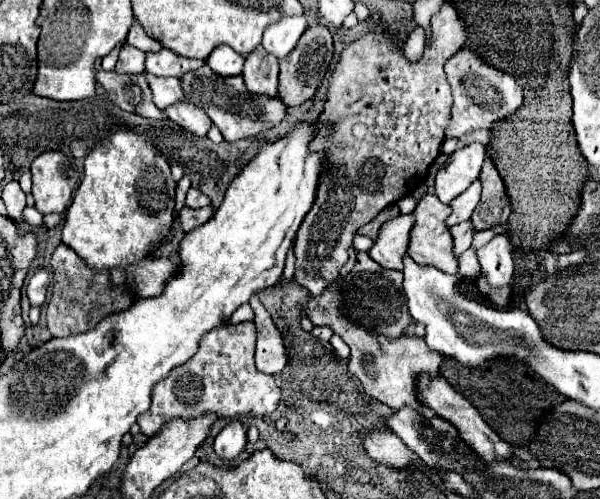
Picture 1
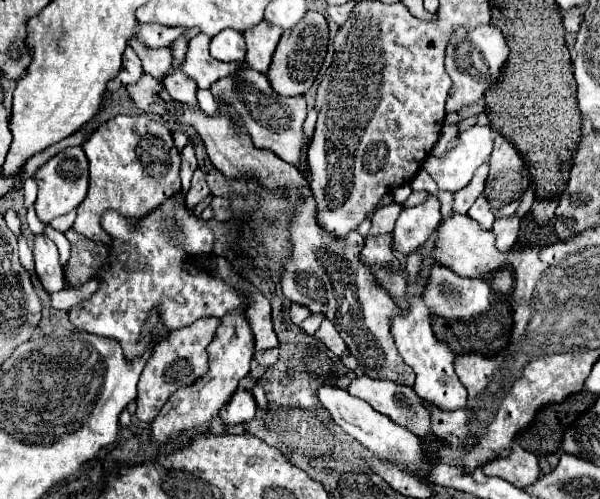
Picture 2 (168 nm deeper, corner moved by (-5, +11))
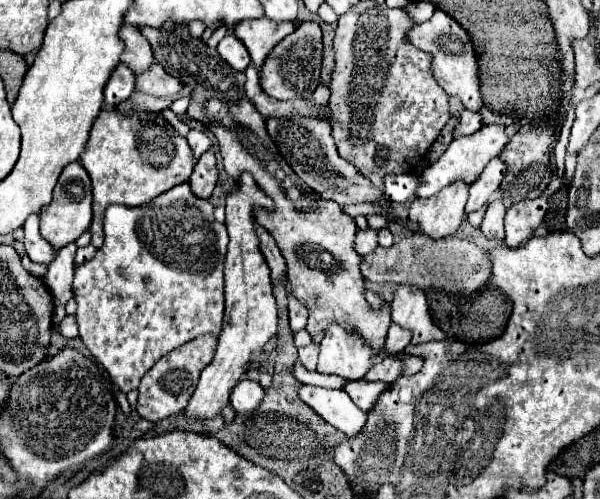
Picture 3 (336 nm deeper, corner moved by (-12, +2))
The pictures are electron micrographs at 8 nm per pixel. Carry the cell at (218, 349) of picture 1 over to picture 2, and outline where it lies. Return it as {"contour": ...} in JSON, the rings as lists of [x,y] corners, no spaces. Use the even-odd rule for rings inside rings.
{"contour":[[[203,317],[189,327],[169,333],[169,337],[153,349],[153,353],[147,359],[147,365],[141,373],[139,385],[137,385],[137,413],[135,415],[141,421],[151,423],[171,393],[175,393],[177,389],[181,389],[185,385],[191,385],[193,381],[197,381],[197,377],[205,375],[205,369],[207,369],[205,347],[213,339],[213,331],[217,327],[219,327],[217,317]]]}

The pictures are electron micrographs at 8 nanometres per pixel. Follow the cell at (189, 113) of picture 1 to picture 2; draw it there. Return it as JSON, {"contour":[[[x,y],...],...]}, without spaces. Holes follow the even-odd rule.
{"contour":[[[171,69],[171,71],[161,79],[161,85],[163,85],[163,89],[167,89],[167,93],[169,93],[175,101],[197,107],[197,99],[195,99],[197,85],[195,85],[195,81],[191,81],[185,73],[181,73],[181,69]]]}

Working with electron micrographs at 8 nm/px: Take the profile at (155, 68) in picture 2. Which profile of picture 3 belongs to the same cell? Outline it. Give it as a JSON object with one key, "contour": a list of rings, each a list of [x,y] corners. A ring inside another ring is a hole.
{"contour":[[[126,24],[120,30],[120,38],[126,44],[126,50],[122,54],[122,62],[128,64],[136,74],[144,74],[144,70],[148,70],[150,66],[156,64],[154,54],[152,54],[152,46],[142,36],[142,32],[138,28]]]}

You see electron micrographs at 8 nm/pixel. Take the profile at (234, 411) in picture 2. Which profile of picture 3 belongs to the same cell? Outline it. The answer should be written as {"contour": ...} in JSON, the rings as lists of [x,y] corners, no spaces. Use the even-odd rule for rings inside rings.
{"contour":[[[242,380],[230,396],[230,406],[236,414],[246,414],[246,412],[254,412],[260,402],[264,398],[264,390],[258,382],[252,380]]]}

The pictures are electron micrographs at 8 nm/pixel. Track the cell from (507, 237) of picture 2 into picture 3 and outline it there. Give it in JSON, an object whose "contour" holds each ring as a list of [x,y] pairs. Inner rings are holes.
{"contour":[[[544,198],[534,200],[520,200],[512,204],[506,212],[506,238],[510,248],[518,248],[528,238],[532,238],[532,232],[542,222],[544,214],[548,210],[548,202]]]}

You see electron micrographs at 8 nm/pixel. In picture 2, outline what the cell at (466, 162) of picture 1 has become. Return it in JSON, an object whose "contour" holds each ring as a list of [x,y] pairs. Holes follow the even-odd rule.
{"contour":[[[473,125],[467,131],[461,131],[457,137],[453,137],[443,155],[439,155],[439,157],[431,155],[423,163],[423,167],[433,177],[433,181],[437,183],[439,189],[455,193],[461,187],[465,187],[471,181],[475,169],[489,159],[491,149],[493,149],[493,137],[495,137],[495,131],[489,125]]]}

